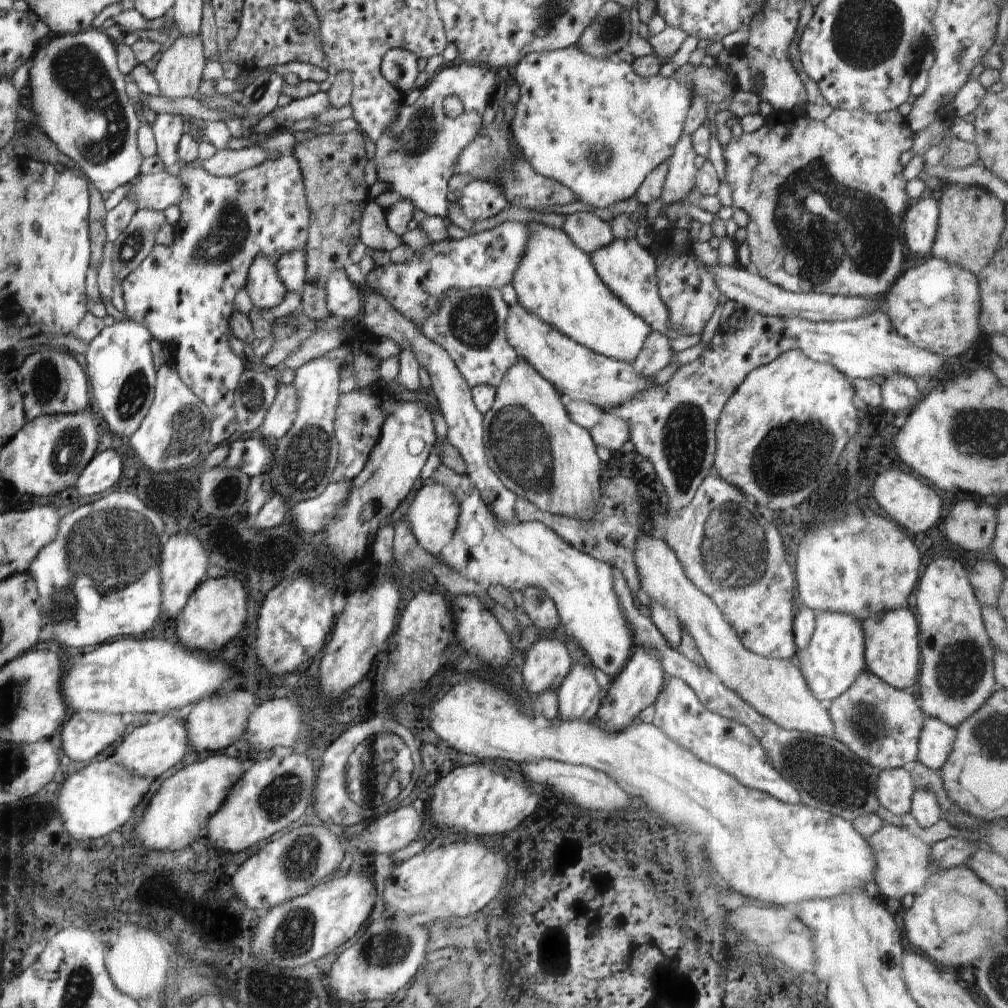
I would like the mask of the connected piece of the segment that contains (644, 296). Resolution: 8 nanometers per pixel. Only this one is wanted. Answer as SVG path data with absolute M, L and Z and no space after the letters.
M614 239L607 247L594 251L590 258L602 282L652 331L666 335L669 340L681 335L678 328L670 324L668 308L659 297L654 257L636 239Z

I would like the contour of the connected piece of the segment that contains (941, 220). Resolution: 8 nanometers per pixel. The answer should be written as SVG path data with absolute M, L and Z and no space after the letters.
M963 184L950 185L938 202L938 228L930 256L958 265L977 275L999 248L1000 234L1006 224L1005 203L990 191Z

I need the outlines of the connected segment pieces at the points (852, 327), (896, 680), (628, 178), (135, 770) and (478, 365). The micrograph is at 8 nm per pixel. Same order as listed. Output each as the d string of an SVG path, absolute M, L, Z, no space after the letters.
M880 309L864 313L858 318L841 321L808 321L792 314L782 317L786 322L784 337L794 338L796 346L806 356L816 362L834 364L850 381L854 379L870 379L873 376L888 376L894 373L911 376L928 375L929 378L942 370L946 358L918 348L900 336L890 324L887 314Z
M896 607L881 616L870 617L862 621L865 640L866 670L880 677L884 682L897 689L910 688L916 684L921 665L921 654L918 644L918 623L910 609Z
M574 43L565 49L556 49L554 51L542 51L538 53L530 53L522 57L522 60L515 64L516 72L514 80L518 84L519 98L518 102L514 104L516 114L508 125L513 134L513 140L517 146L521 148L524 158L532 165L532 168L542 176L557 180L560 184L570 188L574 193L575 198L592 206L592 208L608 208L614 202L622 202L628 200L636 194L640 184L644 182L644 178L660 166L662 162L667 162L673 155L675 144L681 139L682 128L686 114L691 106L690 93L692 92L692 85L685 83L681 85L673 77L662 77L660 75L649 76L642 78L638 76L631 64L616 58L612 59L597 59L591 57L589 54L582 52L577 44Z
M163 714L149 720L146 725L131 728L123 741L114 749L110 759L118 762L128 772L144 778L156 778L168 768L178 764L186 753L192 752L187 743L184 716Z
M495 288L450 289L437 303L437 310L430 312L421 331L446 350L470 388L478 385L496 388L506 371L518 361L516 350L510 346L504 332L509 308Z

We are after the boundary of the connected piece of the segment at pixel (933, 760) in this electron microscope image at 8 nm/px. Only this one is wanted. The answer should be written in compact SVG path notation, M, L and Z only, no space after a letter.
M926 717L918 741L917 760L933 771L941 770L950 754L956 729L934 717Z

